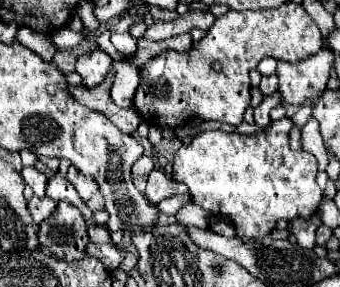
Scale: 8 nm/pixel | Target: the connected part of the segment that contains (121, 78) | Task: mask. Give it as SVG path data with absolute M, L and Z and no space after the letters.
M107 31L101 33L95 41L97 41L99 49L103 49L105 53L109 53L113 57L113 71L115 71L115 81L111 87L113 103L117 107L133 107L133 95L135 95L135 89L139 87L141 67L131 63L133 55L125 55L113 47Z

